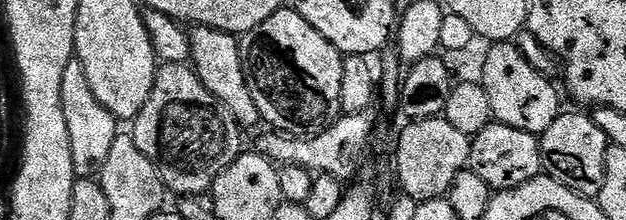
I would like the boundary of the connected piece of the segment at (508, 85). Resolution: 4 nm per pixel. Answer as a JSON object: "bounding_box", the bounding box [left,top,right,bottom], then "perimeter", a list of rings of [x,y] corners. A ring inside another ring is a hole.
{"bounding_box":[478,42,562,137],"perimeter":[[[496,42],[484,56],[478,82],[490,98],[492,119],[497,124],[514,126],[514,130],[526,130],[539,137],[560,117],[562,105],[556,88],[516,49],[512,42]]]}

